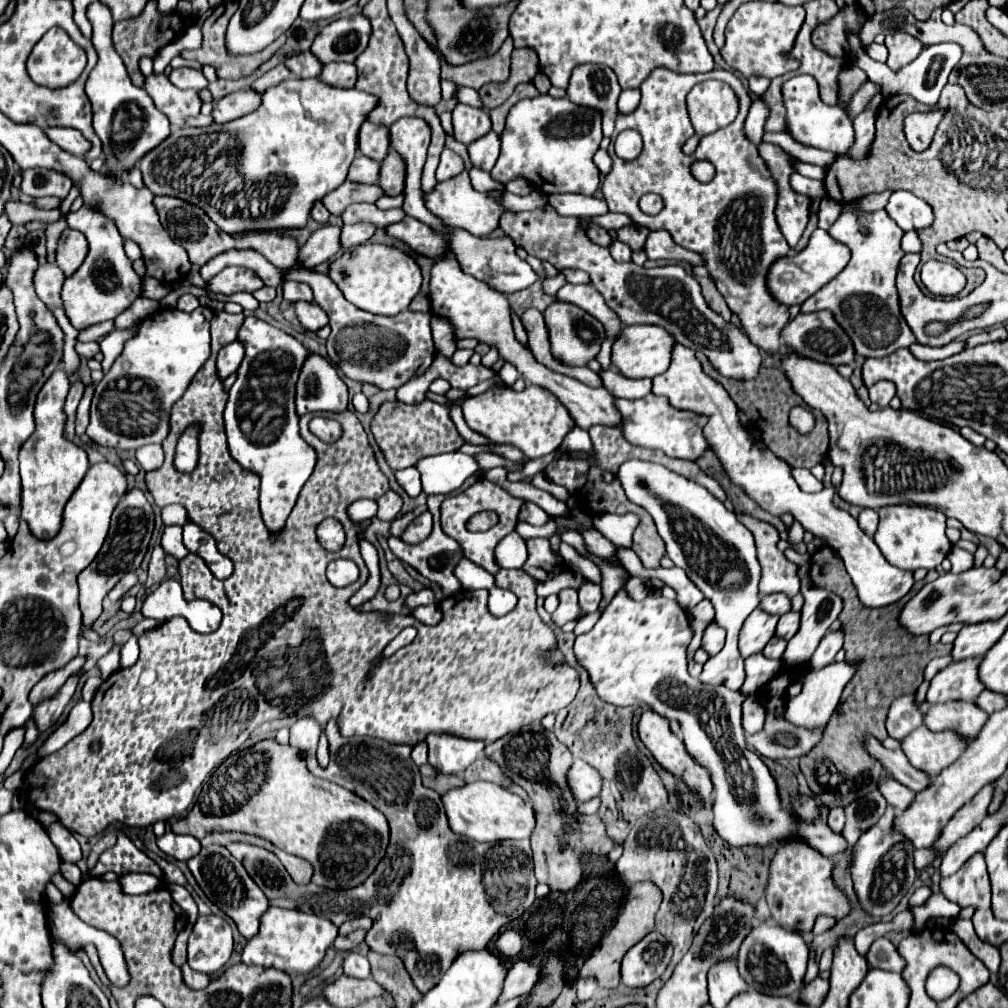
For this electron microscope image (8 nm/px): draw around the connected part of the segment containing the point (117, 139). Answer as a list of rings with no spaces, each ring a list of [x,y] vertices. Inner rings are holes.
[[[99,1],[91,3],[89,9],[87,9],[87,19],[91,21],[92,25],[92,38],[91,41],[94,48],[97,49],[97,55],[99,55],[99,61],[97,65],[93,67],[93,71],[89,73],[89,79],[87,79],[87,85],[85,85],[85,93],[93,105],[93,129],[95,133],[101,137],[103,141],[103,159],[105,159],[105,167],[109,173],[113,175],[119,175],[119,177],[125,177],[127,171],[131,167],[137,165],[139,157],[143,157],[147,151],[151,151],[153,147],[157,147],[163,139],[165,139],[165,131],[169,129],[169,119],[157,111],[157,107],[153,105],[151,97],[147,95],[147,91],[143,87],[135,87],[125,71],[125,65],[121,61],[121,57],[115,53],[113,49],[113,43],[111,43],[111,27],[113,27],[113,17],[109,13],[109,9],[105,5],[101,5]]]

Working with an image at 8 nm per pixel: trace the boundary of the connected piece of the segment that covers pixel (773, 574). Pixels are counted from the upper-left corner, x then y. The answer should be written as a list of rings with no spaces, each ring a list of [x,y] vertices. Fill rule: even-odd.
[[[739,515],[741,523],[747,525],[755,537],[757,545],[757,559],[761,565],[761,583],[759,593],[771,595],[771,593],[785,593],[787,597],[793,597],[799,593],[799,577],[797,577],[797,565],[791,563],[781,551],[777,551],[779,533],[769,523],[757,521],[749,515]]]

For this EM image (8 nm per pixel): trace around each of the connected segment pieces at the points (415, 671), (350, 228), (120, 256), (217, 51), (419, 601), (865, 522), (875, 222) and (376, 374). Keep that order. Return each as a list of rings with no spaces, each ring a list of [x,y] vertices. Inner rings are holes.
[[[225,311],[213,315],[213,319],[211,319],[211,357],[209,357],[209,359],[205,361],[205,365],[197,371],[197,375],[193,377],[193,381],[191,381],[189,389],[185,391],[185,395],[183,395],[183,397],[173,405],[173,409],[171,409],[171,433],[169,433],[167,439],[163,441],[163,465],[161,465],[159,469],[155,469],[155,471],[145,473],[145,485],[147,485],[149,493],[153,495],[155,505],[161,507],[161,509],[167,507],[167,505],[171,505],[171,503],[183,505],[183,507],[187,509],[189,521],[193,521],[195,525],[201,525],[201,529],[205,529],[207,533],[211,533],[211,537],[217,541],[217,549],[219,549],[225,557],[229,557],[229,559],[233,561],[235,571],[233,571],[233,575],[231,575],[229,579],[225,579],[225,581],[217,579],[217,577],[209,571],[207,563],[205,563],[201,557],[187,555],[185,559],[179,561],[183,597],[185,597],[187,601],[193,601],[193,599],[207,599],[207,601],[211,601],[213,605],[217,605],[217,607],[223,611],[221,627],[219,627],[215,633],[201,635],[201,633],[195,633],[195,631],[187,625],[187,621],[179,621],[179,617],[173,617],[173,619],[165,621],[157,631],[149,631],[149,633],[141,635],[141,637],[139,637],[139,649],[141,649],[139,661],[137,661],[133,667],[129,667],[129,669],[119,669],[119,671],[115,671],[115,673],[97,689],[97,693],[95,693],[95,697],[93,697],[93,721],[91,721],[91,725],[89,725],[81,735],[77,735],[75,739],[71,739],[61,751],[55,751],[55,753],[43,757],[43,759],[39,759],[39,761],[29,769],[27,777],[23,779],[23,785],[21,785],[19,791],[17,791],[17,795],[21,795],[21,799],[23,799],[27,805],[31,805],[31,807],[35,807],[35,809],[39,809],[39,811],[47,811],[47,813],[57,815],[57,819],[59,819],[69,831],[75,831],[75,833],[79,833],[79,835],[83,835],[83,837],[95,837],[95,835],[101,833],[109,823],[115,823],[115,821],[119,821],[119,823],[123,823],[123,825],[127,825],[127,827],[151,827],[151,825],[157,823],[157,821],[167,821],[167,819],[171,819],[171,817],[179,817],[179,815],[185,813],[187,807],[193,803],[195,791],[207,781],[207,777],[211,775],[211,771],[215,771],[229,755],[237,753],[237,751],[241,749],[241,745],[247,741],[247,737],[251,735],[251,731],[253,731],[255,727],[259,727],[261,723],[265,723],[265,721],[283,719],[283,717],[287,717],[287,715],[299,715],[299,717],[311,715],[311,717],[317,719],[319,725],[325,725],[329,719],[337,717],[337,721],[339,721],[339,731],[341,731],[341,735],[345,735],[345,737],[353,737],[353,735],[377,737],[377,739],[383,739],[383,741],[389,741],[389,743],[395,743],[395,745],[411,745],[411,747],[417,745],[417,743],[421,743],[421,741],[425,741],[425,737],[427,737],[429,733],[453,733],[453,735],[457,735],[457,737],[479,739],[479,741],[491,743],[491,741],[497,741],[499,737],[503,737],[503,735],[507,735],[507,733],[511,733],[511,731],[519,731],[521,727],[529,725],[531,721],[545,717],[547,713],[557,713],[559,709],[567,707],[567,705],[575,699],[577,689],[579,689],[579,673],[577,673],[573,667],[569,667],[567,663],[553,665],[553,663],[549,661],[549,657],[545,657],[545,653],[549,653],[549,649],[557,649],[557,639],[555,639],[553,631],[541,621],[541,617],[539,617],[537,611],[535,611],[535,599],[537,599],[537,595],[535,595],[535,585],[537,585],[537,581],[533,581],[529,575],[525,575],[525,573],[519,571],[519,569],[499,569],[499,571],[495,573],[496,585],[510,590],[519,597],[517,607],[515,607],[511,613],[507,613],[505,617],[493,617],[493,615],[489,613],[488,591],[485,591],[485,589],[477,589],[477,591],[463,591],[463,589],[461,589],[461,591],[457,591],[455,595],[445,597],[445,599],[439,603],[441,613],[443,613],[443,619],[441,619],[437,625],[419,623],[419,621],[413,619],[411,615],[389,615],[389,613],[383,613],[383,611],[367,611],[367,613],[365,613],[365,611],[357,611],[355,607],[351,607],[351,605],[347,603],[347,599],[365,583],[365,579],[367,579],[367,575],[369,575],[369,571],[367,571],[367,567],[365,567],[361,555],[359,555],[359,545],[357,545],[357,533],[359,533],[359,529],[363,529],[365,525],[355,527],[355,525],[349,521],[349,517],[347,517],[347,505],[353,503],[353,501],[357,501],[357,499],[363,499],[363,497],[365,497],[365,499],[379,499],[385,491],[389,491],[389,481],[387,481],[387,477],[383,475],[383,471],[379,469],[379,465],[377,465],[377,461],[375,461],[373,447],[369,445],[367,433],[365,433],[365,429],[361,427],[361,423],[359,423],[359,419],[355,417],[353,411],[323,413],[325,417],[339,421],[341,427],[343,427],[343,435],[341,435],[341,439],[337,439],[335,443],[323,443],[321,439],[317,439],[317,437],[309,431],[309,421],[311,421],[311,417],[313,417],[311,413],[300,417],[300,434],[303,439],[317,451],[317,465],[315,465],[315,471],[313,471],[313,475],[309,477],[309,481],[303,485],[303,491],[301,491],[301,495],[299,495],[299,499],[297,499],[297,507],[293,509],[293,515],[287,519],[285,529],[283,529],[279,535],[273,535],[273,533],[265,527],[261,513],[259,513],[259,505],[257,505],[257,475],[251,473],[251,471],[247,471],[247,469],[243,469],[237,461],[233,461],[231,455],[229,455],[229,449],[227,449],[225,429],[223,429],[223,409],[225,409],[225,403],[227,403],[227,393],[223,391],[223,385],[221,385],[221,381],[217,379],[217,369],[215,369],[217,351],[237,339],[237,329],[239,329],[241,323],[243,323],[243,315],[229,315],[229,313],[225,313]],[[195,421],[201,423],[201,435],[199,435],[199,463],[197,463],[197,467],[195,467],[193,473],[179,473],[179,471],[175,471],[175,467],[171,465],[171,462],[174,461],[177,441],[185,429],[195,423]],[[325,517],[335,517],[335,519],[341,519],[341,523],[343,523],[343,529],[345,529],[345,537],[347,537],[347,539],[345,539],[345,545],[343,545],[343,549],[341,549],[339,553],[329,553],[329,551],[325,551],[325,549],[317,543],[317,539],[315,539],[315,527],[317,527]],[[341,557],[355,561],[357,567],[359,567],[359,571],[361,571],[361,575],[359,575],[357,583],[347,585],[347,587],[343,587],[343,589],[335,589],[335,587],[327,581],[325,569],[327,569],[327,565],[329,565],[331,561],[341,559]],[[405,627],[415,627],[415,629],[417,629],[417,637],[413,639],[413,643],[405,645],[403,651],[397,651],[395,655],[385,657],[385,655],[383,655],[383,649],[385,649],[387,643],[389,643],[391,639],[395,639]],[[377,657],[381,657],[381,665],[377,665],[377,669],[373,669],[373,661],[377,661]],[[299,669],[305,669],[305,693],[295,693],[295,689],[293,689],[293,685],[297,683],[295,679],[283,679],[283,681],[279,681],[279,679],[275,677],[275,673],[279,673],[279,671],[283,671],[285,675],[289,675],[289,673],[299,671]],[[231,693],[237,693],[237,701],[239,701],[239,693],[241,693],[241,703],[239,703],[239,707],[241,707],[241,705],[249,707],[251,715],[247,713],[245,717],[233,719],[233,727],[237,725],[237,733],[231,733],[231,731],[227,731],[229,727],[225,727],[225,739],[223,739],[223,737],[213,735],[213,727],[211,727],[209,721],[207,721],[207,713],[213,711],[213,709],[217,709],[217,703],[219,703],[223,697],[231,695]],[[91,741],[101,741],[99,753],[91,753],[91,751],[89,751]]]
[[[357,223],[357,225],[343,225],[341,229],[341,247],[351,249],[361,243],[367,243],[371,235],[375,233],[375,227],[369,223]]]
[[[9,201],[5,207],[5,213],[9,215],[13,225],[25,225],[27,221],[33,221],[33,219],[49,225],[65,217],[71,229],[77,229],[87,237],[89,241],[87,261],[83,261],[83,265],[71,277],[65,279],[65,285],[61,291],[63,309],[75,329],[83,329],[87,325],[117,317],[141,295],[141,277],[133,271],[131,259],[123,251],[123,239],[111,219],[103,217],[101,213],[93,213],[87,207],[81,207],[79,211],[63,213],[61,209],[51,209],[51,211],[35,209],[33,205],[23,205],[19,201]]]
[[[225,3],[221,5],[219,13],[213,15],[213,23],[205,21],[203,29],[203,45],[193,51],[183,51],[181,57],[185,59],[195,59],[201,65],[213,65],[217,75],[223,79],[239,79],[243,75],[249,75],[255,67],[259,67],[263,61],[267,61],[285,41],[281,35],[273,45],[265,47],[261,53],[251,53],[245,57],[233,57],[225,49],[225,29],[231,19],[231,15],[237,11],[237,3]]]
[[[421,589],[419,593],[411,593],[405,601],[407,609],[413,609],[417,605],[433,605],[435,603],[435,593],[431,589]]]
[[[863,509],[863,511],[859,513],[857,521],[859,521],[859,525],[861,525],[861,529],[863,529],[865,533],[873,535],[875,529],[877,529],[877,523],[879,523],[879,515],[877,515],[877,511],[873,511],[873,509]]]
[[[843,205],[841,215],[829,227],[829,235],[851,249],[851,261],[835,279],[831,279],[827,285],[823,285],[823,289],[811,295],[801,305],[801,311],[811,313],[817,309],[829,309],[835,321],[853,341],[855,353],[863,357],[885,357],[899,347],[909,347],[911,343],[915,343],[915,335],[911,333],[899,311],[895,289],[897,265],[905,255],[899,245],[903,237],[899,225],[885,211],[863,215],[853,205]],[[861,225],[867,227],[867,235],[859,231]]]
[[[307,268],[283,271],[283,281],[307,283],[315,293],[315,301],[325,309],[325,313],[329,313],[331,335],[325,343],[327,355],[329,361],[345,373],[345,377],[357,383],[371,383],[377,389],[399,389],[411,377],[425,373],[431,365],[435,357],[435,343],[429,313],[405,309],[395,317],[383,317],[361,311],[339,293],[337,285],[327,275]]]

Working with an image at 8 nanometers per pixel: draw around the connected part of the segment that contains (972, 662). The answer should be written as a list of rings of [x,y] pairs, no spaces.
[[[981,657],[953,661],[949,667],[939,671],[929,685],[927,703],[945,703],[945,701],[975,701],[977,695],[985,689],[977,679],[977,667]]]

